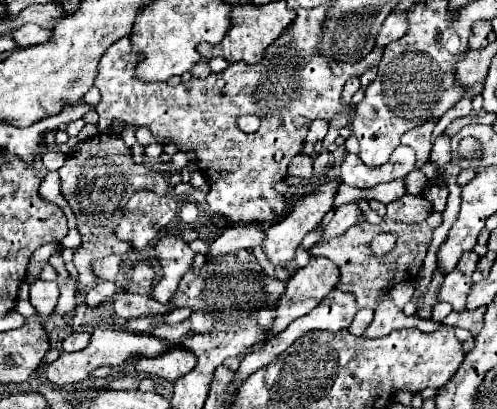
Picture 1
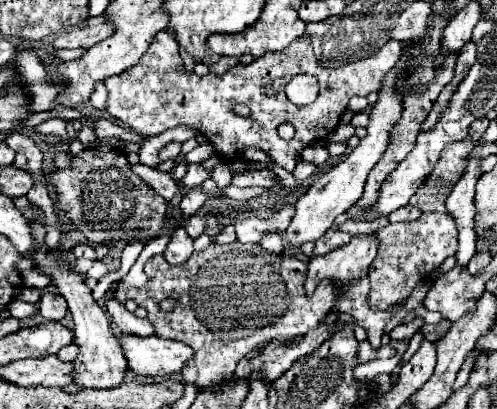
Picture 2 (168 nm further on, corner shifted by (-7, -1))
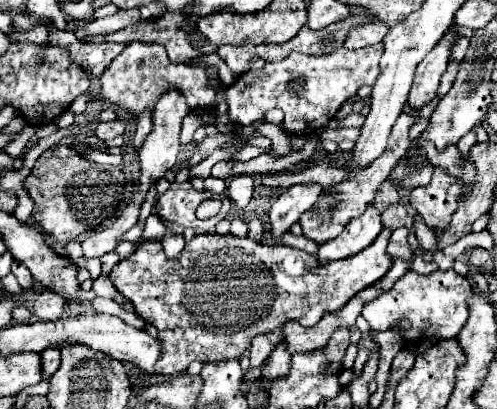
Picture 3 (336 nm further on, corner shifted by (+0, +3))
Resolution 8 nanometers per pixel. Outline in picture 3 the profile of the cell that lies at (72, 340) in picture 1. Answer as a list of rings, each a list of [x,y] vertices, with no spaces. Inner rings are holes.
[[[49,348],[49,350],[41,352],[41,362],[43,362],[43,370],[45,370],[45,380],[49,380],[61,364],[59,348]]]

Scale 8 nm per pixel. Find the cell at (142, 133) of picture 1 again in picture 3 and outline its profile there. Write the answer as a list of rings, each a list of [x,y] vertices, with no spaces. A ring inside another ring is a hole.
[[[119,120],[99,122],[99,124],[97,124],[97,130],[95,130],[95,136],[97,136],[99,140],[111,140],[111,138],[115,138],[115,136],[121,136],[123,130],[125,130],[125,126],[123,126],[123,122],[119,122]]]

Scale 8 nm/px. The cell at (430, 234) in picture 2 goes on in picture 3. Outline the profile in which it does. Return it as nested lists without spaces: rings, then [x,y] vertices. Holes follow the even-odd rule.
[[[406,227],[397,228],[391,234],[389,246],[387,246],[387,252],[389,252],[391,262],[405,260],[409,264],[413,260],[413,252],[411,252],[408,244],[408,235],[409,230]]]

